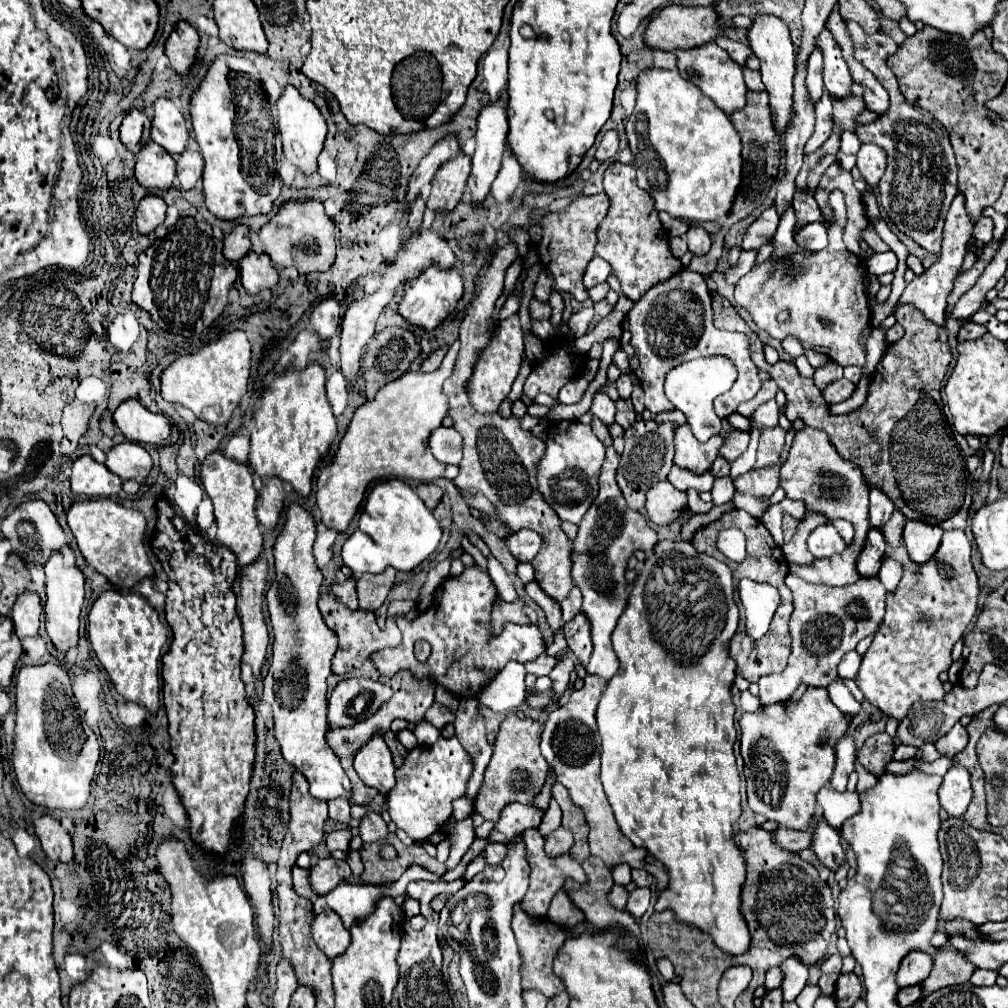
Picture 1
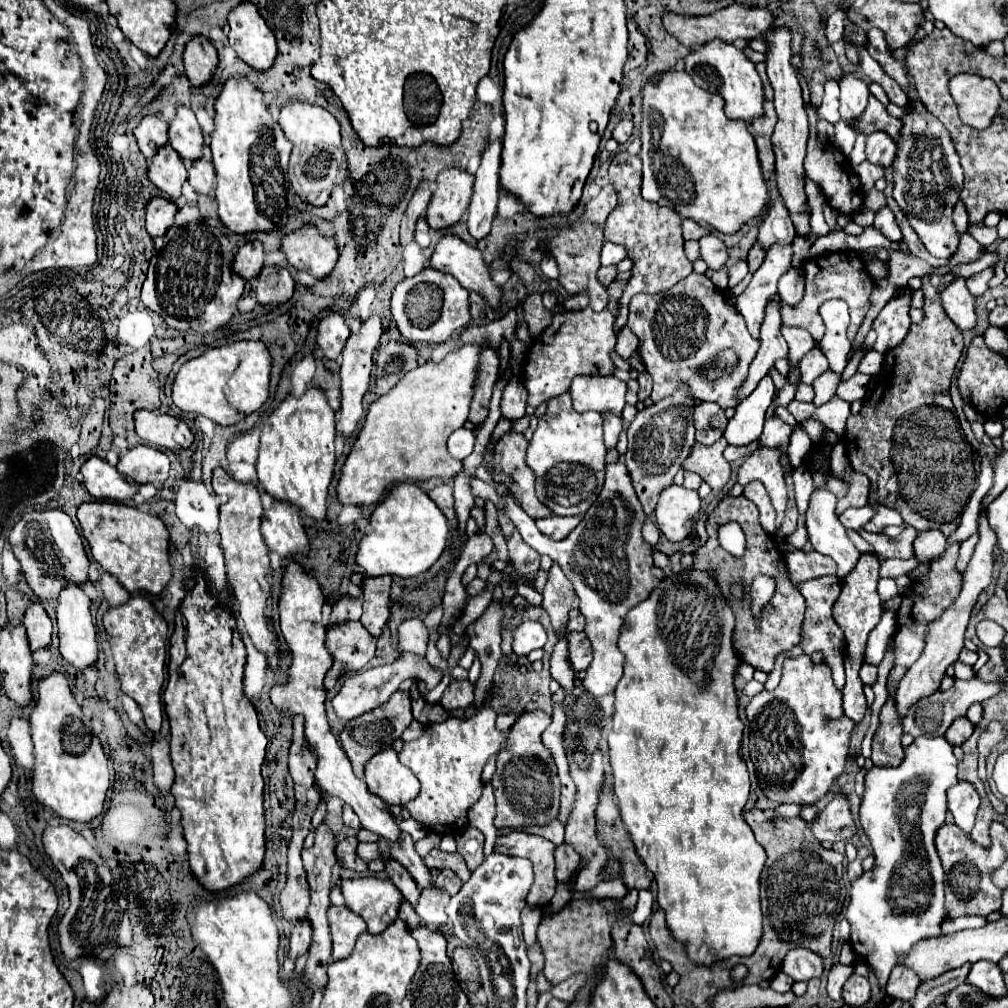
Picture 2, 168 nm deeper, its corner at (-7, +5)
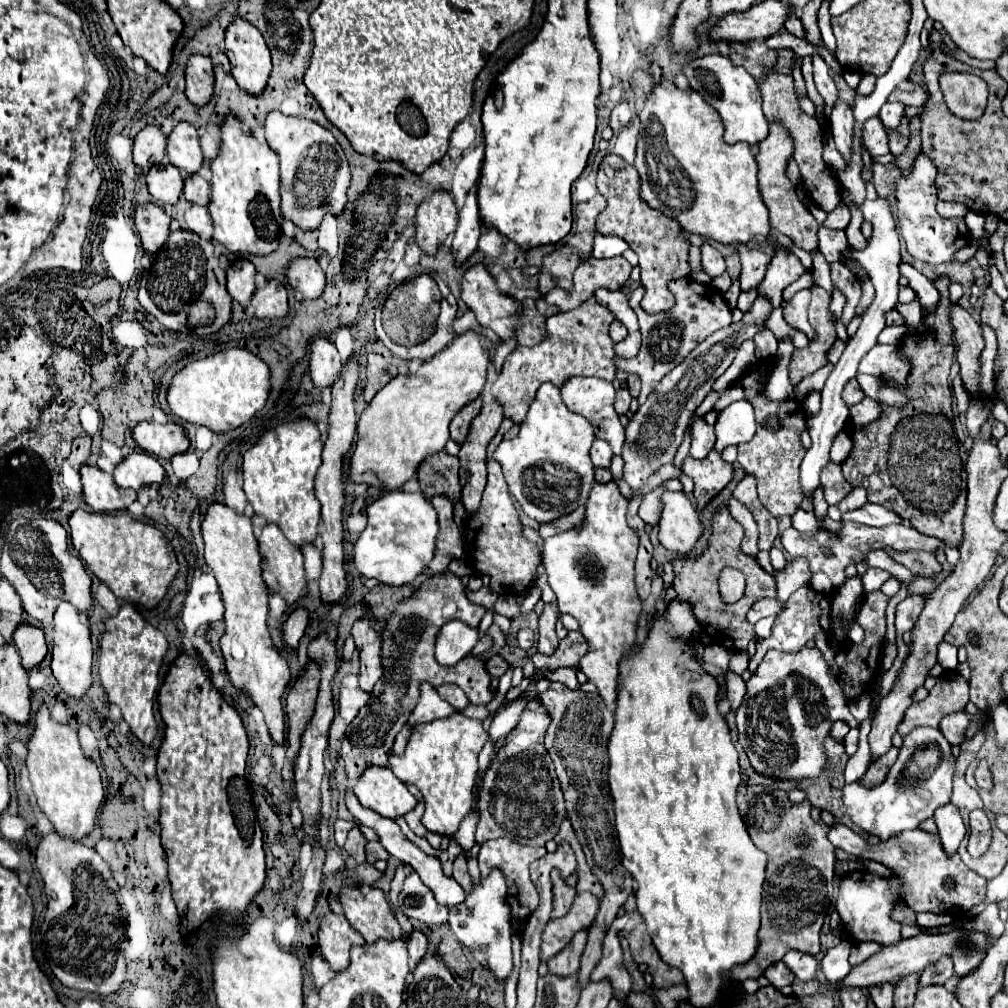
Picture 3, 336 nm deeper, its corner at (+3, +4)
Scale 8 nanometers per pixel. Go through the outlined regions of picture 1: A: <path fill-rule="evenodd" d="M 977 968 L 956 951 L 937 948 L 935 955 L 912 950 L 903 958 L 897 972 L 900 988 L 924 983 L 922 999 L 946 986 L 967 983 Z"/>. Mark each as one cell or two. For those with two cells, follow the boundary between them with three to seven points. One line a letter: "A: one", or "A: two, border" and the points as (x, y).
A: two, border (932, 955), (932, 967), (924, 982)

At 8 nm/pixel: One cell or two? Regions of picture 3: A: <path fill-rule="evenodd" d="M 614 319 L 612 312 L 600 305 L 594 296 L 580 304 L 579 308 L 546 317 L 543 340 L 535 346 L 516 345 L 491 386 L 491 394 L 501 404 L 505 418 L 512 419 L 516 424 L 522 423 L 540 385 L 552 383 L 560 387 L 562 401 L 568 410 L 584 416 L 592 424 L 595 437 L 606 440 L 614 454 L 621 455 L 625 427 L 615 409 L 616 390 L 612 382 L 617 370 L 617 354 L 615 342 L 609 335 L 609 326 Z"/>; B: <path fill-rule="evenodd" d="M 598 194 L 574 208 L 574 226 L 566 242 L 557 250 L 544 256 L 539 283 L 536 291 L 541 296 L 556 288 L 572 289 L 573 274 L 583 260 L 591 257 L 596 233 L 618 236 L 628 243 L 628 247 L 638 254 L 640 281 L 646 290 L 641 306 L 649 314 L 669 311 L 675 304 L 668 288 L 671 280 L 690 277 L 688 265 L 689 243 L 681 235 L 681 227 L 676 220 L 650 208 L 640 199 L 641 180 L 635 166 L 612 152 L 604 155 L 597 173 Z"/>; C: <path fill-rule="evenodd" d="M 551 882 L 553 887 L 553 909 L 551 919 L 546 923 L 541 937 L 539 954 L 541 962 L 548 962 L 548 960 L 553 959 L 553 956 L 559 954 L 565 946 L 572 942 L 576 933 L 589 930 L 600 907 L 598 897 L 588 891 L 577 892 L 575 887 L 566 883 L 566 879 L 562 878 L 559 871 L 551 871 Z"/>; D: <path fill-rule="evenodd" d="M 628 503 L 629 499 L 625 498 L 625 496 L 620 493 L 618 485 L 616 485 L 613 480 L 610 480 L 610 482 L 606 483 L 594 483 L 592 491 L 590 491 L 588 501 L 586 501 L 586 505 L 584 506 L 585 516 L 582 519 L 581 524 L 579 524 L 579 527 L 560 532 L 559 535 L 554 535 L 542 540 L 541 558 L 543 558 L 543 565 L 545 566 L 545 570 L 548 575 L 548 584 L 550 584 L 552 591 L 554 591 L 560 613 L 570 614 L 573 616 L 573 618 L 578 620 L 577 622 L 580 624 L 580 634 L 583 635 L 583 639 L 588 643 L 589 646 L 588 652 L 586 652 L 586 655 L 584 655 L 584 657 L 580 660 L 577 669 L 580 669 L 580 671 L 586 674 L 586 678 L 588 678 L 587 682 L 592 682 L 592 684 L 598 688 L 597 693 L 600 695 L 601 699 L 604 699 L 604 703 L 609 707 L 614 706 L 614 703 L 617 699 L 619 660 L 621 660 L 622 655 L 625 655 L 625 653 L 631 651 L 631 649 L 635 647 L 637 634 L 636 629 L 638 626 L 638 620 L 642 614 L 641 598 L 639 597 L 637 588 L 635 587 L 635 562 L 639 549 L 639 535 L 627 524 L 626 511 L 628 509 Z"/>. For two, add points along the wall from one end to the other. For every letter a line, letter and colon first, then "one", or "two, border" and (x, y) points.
A: two, border (611, 383), (594, 376), (572, 375), (560, 387)
B: two, border (598, 193), (606, 200), (606, 204), (594, 222), (597, 232)
C: two, border (577, 892), (568, 911), (563, 916), (551, 919)
D: one

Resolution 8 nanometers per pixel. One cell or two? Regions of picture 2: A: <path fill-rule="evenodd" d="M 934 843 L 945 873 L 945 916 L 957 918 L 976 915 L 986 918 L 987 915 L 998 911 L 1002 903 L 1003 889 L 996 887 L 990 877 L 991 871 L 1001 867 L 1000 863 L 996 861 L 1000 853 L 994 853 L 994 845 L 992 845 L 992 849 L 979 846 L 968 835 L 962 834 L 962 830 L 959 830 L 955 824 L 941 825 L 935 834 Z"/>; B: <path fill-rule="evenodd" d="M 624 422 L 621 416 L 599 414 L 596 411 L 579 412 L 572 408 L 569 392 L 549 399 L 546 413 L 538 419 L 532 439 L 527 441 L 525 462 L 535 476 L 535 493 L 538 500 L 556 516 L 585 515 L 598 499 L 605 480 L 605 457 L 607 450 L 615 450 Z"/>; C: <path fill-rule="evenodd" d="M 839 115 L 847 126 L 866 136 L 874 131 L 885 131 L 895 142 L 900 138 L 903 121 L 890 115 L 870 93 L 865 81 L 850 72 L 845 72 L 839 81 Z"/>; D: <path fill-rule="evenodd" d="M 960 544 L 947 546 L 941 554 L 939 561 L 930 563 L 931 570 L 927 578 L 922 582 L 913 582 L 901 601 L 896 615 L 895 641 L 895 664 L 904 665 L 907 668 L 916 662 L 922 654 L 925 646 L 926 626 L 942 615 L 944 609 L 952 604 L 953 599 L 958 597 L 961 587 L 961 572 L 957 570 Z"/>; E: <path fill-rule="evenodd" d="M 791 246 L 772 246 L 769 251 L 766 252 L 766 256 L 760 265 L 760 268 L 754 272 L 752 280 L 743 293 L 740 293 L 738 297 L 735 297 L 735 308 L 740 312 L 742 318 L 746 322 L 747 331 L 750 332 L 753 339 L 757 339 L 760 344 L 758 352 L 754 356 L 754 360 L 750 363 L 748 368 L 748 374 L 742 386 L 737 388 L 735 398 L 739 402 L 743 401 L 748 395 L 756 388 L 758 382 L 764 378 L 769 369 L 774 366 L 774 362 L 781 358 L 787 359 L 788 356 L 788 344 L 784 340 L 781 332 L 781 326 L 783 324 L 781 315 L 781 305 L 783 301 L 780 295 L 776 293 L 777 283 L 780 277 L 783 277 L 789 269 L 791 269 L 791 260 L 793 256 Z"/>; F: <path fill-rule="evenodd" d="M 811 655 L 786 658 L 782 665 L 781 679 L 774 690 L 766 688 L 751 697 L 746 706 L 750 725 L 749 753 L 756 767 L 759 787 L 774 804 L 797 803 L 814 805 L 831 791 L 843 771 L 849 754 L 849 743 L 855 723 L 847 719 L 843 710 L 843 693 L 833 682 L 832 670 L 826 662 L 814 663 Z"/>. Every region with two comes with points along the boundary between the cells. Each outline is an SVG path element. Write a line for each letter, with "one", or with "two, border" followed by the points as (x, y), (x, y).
A: one
B: two, border (604, 415), (602, 417), (602, 444), (607, 449)
C: two, border (870, 93), (865, 109), (853, 125)
D: one
E: two, border (776, 294), (765, 304), (760, 326), (760, 342)
F: one

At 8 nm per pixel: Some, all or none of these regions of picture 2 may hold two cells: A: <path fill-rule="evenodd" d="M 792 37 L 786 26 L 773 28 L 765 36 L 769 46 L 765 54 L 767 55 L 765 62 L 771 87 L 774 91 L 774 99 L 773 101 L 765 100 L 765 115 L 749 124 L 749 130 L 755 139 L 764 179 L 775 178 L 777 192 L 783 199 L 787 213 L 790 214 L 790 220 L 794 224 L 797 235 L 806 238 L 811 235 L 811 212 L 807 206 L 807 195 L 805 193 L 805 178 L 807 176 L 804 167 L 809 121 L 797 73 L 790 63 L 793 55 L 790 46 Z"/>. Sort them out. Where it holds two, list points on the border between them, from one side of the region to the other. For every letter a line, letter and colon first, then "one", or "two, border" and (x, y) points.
A: two, border (773, 101), (776, 121), (770, 141), (774, 158), (774, 176)

